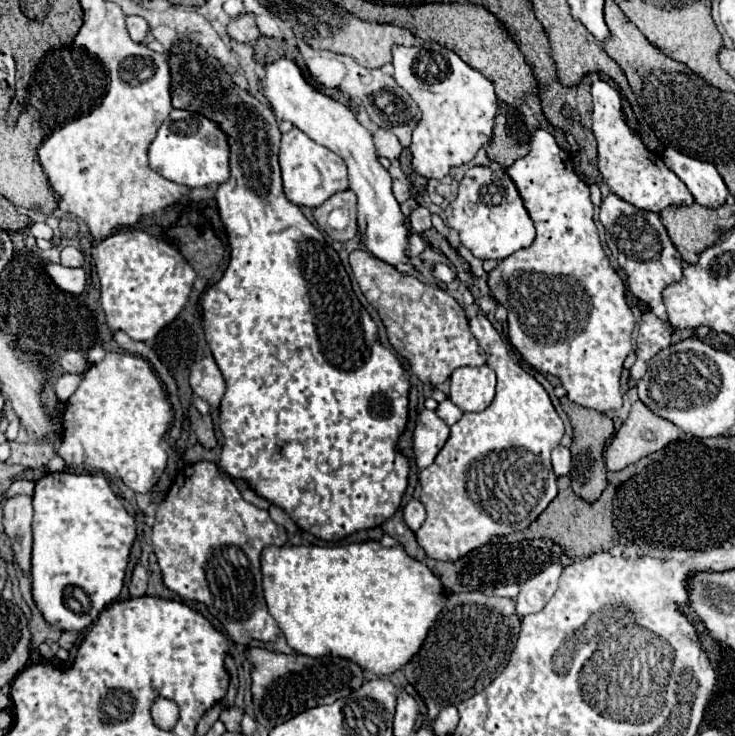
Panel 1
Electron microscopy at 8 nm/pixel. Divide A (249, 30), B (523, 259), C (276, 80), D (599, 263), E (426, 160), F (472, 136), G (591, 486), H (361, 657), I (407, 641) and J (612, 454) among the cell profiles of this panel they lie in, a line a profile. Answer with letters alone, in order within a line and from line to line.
A
B D
C
E F
G
H I
J

